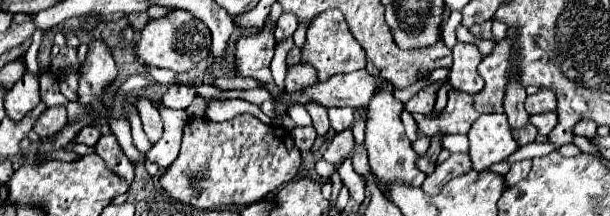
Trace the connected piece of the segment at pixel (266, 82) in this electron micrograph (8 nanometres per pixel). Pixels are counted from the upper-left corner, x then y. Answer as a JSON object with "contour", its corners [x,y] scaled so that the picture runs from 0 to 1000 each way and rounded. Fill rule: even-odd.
{"contour":[[[444,88],[434,97],[431,134],[418,162],[398,162],[385,199],[385,356],[415,356],[438,412],[448,449],[457,440],[457,403],[444,356],[441,292],[448,273],[451,218],[451,106]]]}

